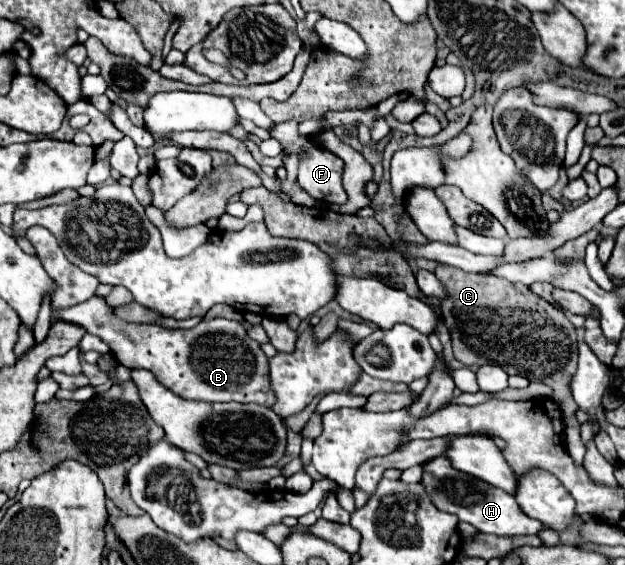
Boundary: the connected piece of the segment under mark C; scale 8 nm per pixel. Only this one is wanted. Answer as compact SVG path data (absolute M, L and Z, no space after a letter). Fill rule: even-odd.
M438 265L436 275L448 293L440 303L440 311L452 333L454 357L466 367L490 363L502 367L508 375L522 375L528 381L550 385L554 389L554 399L564 401L562 415L566 427L578 425L574 417L578 407L568 393L568 383L578 367L578 341L576 329L566 315L522 283L464 273L448 265Z

